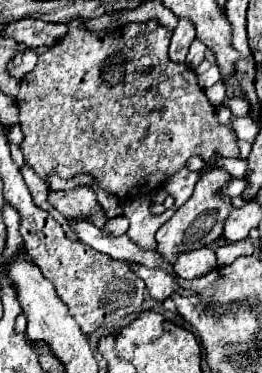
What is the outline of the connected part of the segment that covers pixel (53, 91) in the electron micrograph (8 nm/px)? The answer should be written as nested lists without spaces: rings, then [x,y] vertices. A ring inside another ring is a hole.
[[[73,20],[69,24],[67,36],[61,42],[57,42],[53,48],[49,48],[45,54],[39,56],[37,66],[29,74],[23,76],[21,90],[17,94],[19,124],[23,130],[23,142],[19,144],[19,148],[25,156],[25,164],[31,166],[47,186],[49,186],[51,174],[59,174],[61,178],[75,178],[81,174],[89,174],[99,188],[103,188],[105,192],[115,196],[119,202],[125,202],[135,194],[143,194],[145,188],[149,188],[149,192],[155,188],[155,184],[159,188],[163,182],[167,182],[171,176],[177,174],[185,166],[189,156],[193,156],[193,154],[199,154],[205,160],[209,160],[213,156],[213,152],[219,152],[225,158],[239,158],[239,148],[235,146],[235,134],[217,122],[213,104],[207,100],[205,92],[197,84],[197,74],[191,68],[187,68],[187,64],[173,64],[169,60],[169,56],[167,56],[169,40],[171,40],[171,30],[159,26],[155,20],[149,20],[143,24],[127,24],[123,28],[121,36],[109,36],[105,32],[89,32],[83,28],[81,20]]]

